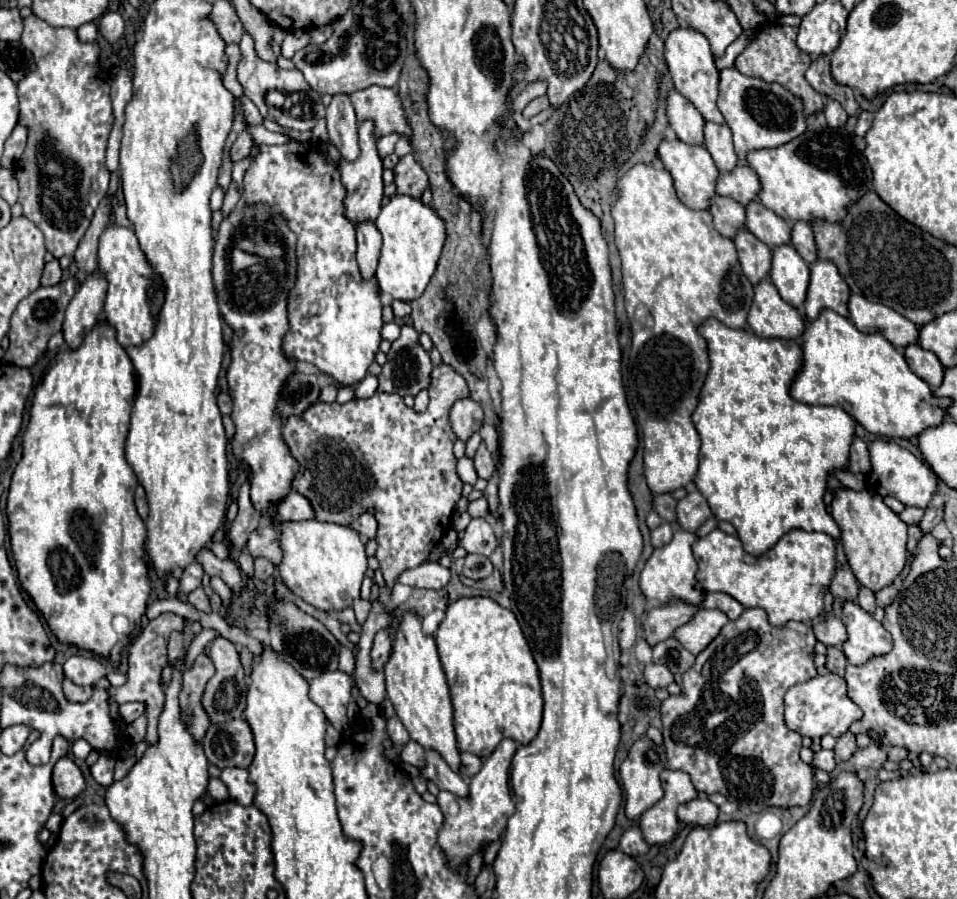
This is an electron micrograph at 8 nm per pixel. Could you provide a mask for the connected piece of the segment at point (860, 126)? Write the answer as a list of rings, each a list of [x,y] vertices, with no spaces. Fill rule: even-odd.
[[[860,112],[860,118],[858,118],[858,124],[856,124],[854,134],[856,136],[864,136],[872,128],[872,120],[874,120],[874,114],[872,112]]]

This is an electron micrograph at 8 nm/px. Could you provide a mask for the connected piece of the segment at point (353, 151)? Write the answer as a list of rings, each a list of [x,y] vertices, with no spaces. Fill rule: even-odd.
[[[338,94],[332,98],[330,106],[326,108],[326,122],[330,142],[340,150],[342,158],[348,162],[358,160],[358,120],[346,94]]]

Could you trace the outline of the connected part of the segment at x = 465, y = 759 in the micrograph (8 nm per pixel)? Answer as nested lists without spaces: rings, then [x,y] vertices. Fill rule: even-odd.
[[[462,752],[462,768],[460,768],[460,772],[462,772],[462,776],[466,780],[472,778],[480,770],[480,766],[482,766],[482,758],[478,758],[476,754],[470,754],[470,752]]]

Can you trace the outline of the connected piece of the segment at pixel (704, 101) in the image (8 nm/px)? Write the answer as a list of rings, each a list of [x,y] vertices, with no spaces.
[[[678,28],[678,30],[670,32],[666,38],[666,64],[668,64],[670,76],[674,80],[674,88],[698,108],[698,112],[704,116],[704,120],[714,122],[714,124],[724,124],[724,116],[720,114],[720,110],[716,106],[720,72],[714,64],[714,56],[710,52],[708,40],[690,28]]]

